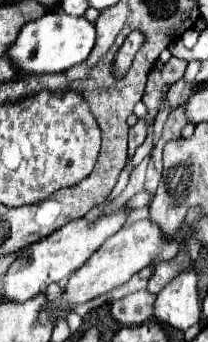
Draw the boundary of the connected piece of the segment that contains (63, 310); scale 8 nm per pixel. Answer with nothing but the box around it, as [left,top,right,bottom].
[38,218,180,324]

